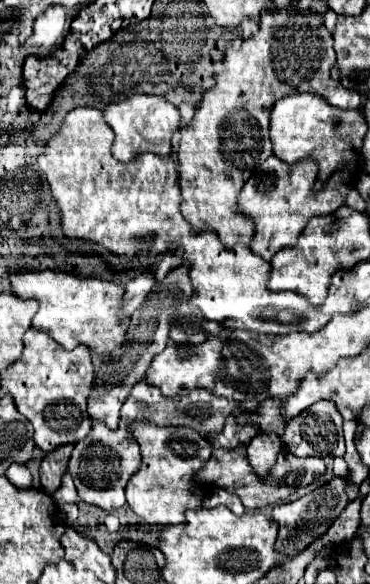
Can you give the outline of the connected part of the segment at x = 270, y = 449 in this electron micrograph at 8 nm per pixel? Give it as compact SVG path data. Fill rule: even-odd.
M261 433L247 445L249 463L255 467L259 475L265 475L275 463L279 449L281 449L281 439L275 433Z

